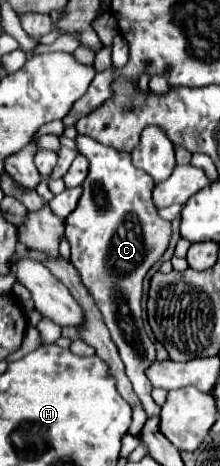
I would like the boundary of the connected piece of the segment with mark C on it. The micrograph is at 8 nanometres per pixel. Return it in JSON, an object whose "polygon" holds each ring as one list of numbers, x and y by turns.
{"polygon":[[77,136,75,142,79,154,89,160,89,174,83,182,83,194,75,212,65,218,71,262,103,314,103,322,119,348,127,376,147,416,155,416,159,414,159,406,151,398,153,386,145,374,151,362,155,362,155,346,143,326,141,294,143,278,169,246,171,222,157,214,151,198,155,182,131,164,131,154,103,146,89,136]]}

